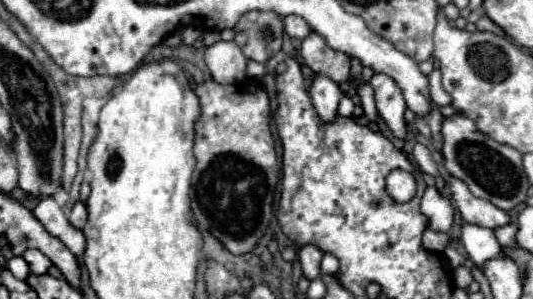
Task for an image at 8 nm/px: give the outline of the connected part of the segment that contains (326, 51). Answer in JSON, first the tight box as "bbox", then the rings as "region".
{"bbox":[301,32,349,84],"region":[[[311,32],[301,46],[301,56],[303,62],[317,74],[323,74],[327,78],[331,78],[333,82],[341,84],[347,80],[349,76],[349,56],[339,52],[339,50],[331,50],[325,42],[323,36]]]}

